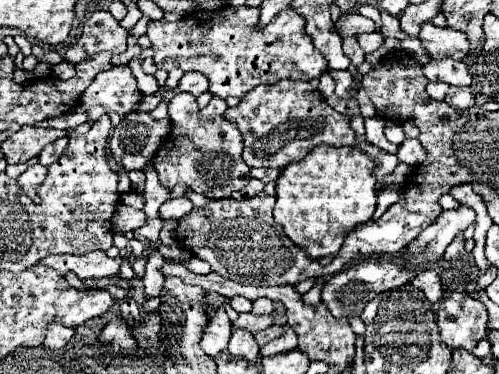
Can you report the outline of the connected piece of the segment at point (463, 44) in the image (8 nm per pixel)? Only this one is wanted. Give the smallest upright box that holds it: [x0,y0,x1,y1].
[419,22,470,60]

